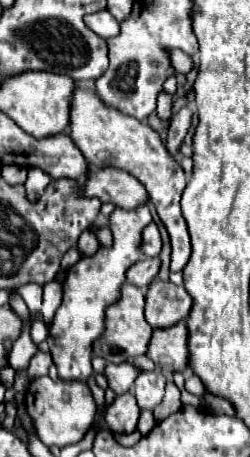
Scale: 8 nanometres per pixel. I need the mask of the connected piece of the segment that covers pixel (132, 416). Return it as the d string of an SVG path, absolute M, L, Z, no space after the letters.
M131 392L117 396L105 412L105 424L111 432L117 434L129 434L135 430L139 420L139 406L135 402L135 396Z

